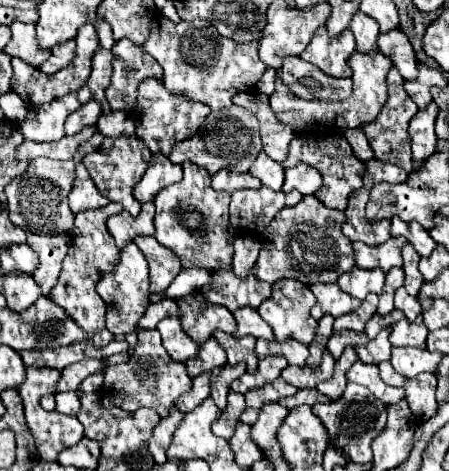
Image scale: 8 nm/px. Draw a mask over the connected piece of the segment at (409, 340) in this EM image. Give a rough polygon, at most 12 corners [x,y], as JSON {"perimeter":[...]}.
{"perimeter":[[422,315],[394,323],[394,347],[426,349],[428,329]]}

